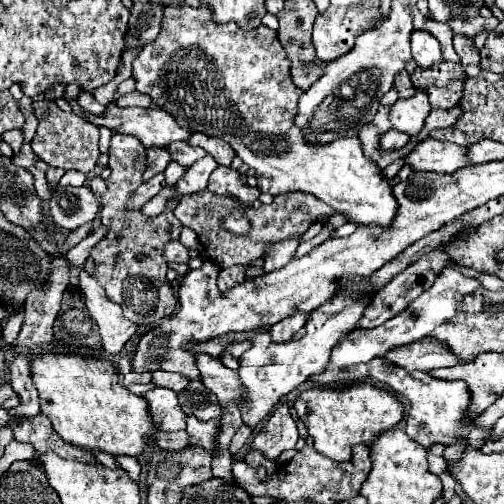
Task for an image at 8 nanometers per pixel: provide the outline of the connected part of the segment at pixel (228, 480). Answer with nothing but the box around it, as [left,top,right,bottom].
[213,450,235,486]

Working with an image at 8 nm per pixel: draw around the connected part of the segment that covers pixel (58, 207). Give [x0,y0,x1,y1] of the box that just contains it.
[51,186,99,230]

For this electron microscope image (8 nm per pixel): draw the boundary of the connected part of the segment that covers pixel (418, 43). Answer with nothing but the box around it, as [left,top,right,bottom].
[411,30,441,68]

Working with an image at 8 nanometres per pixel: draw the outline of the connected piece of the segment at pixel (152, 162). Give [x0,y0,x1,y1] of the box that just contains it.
[143,148,171,182]

